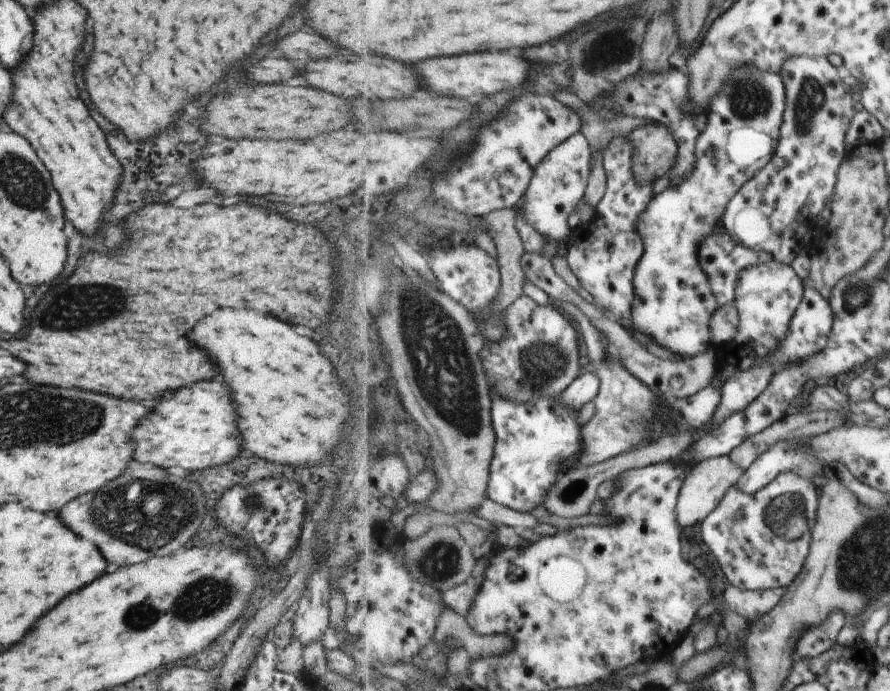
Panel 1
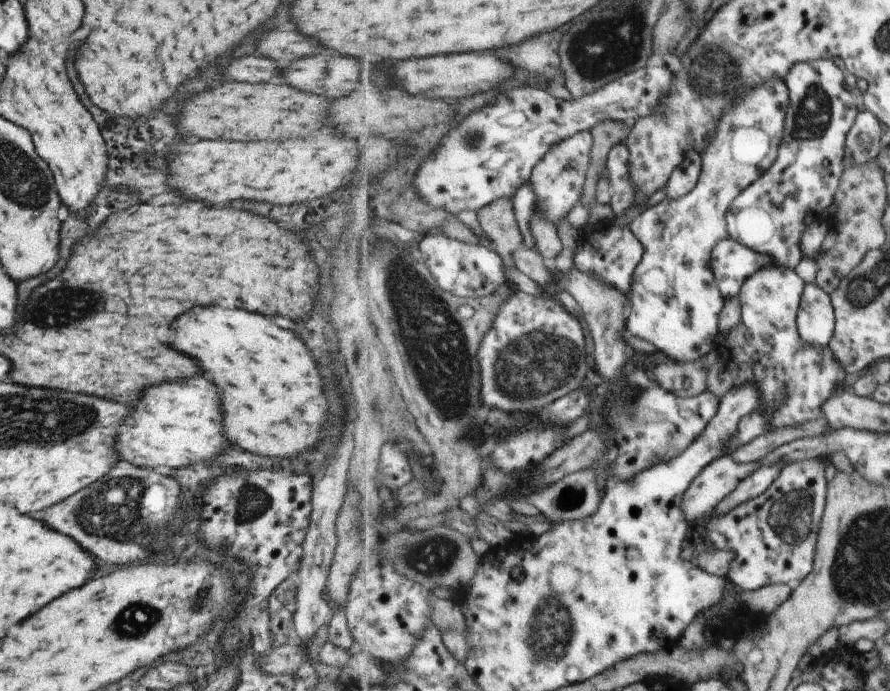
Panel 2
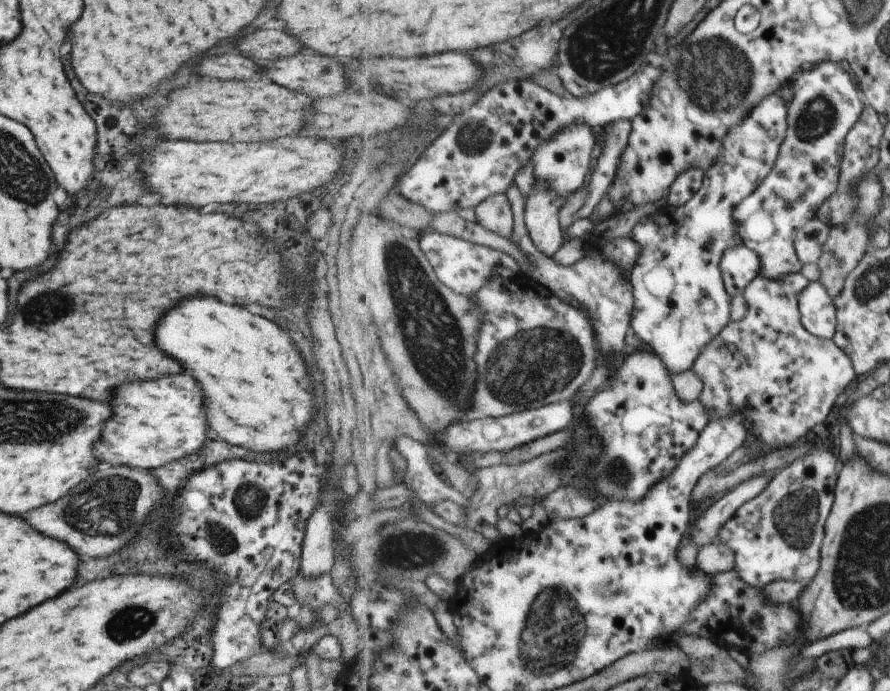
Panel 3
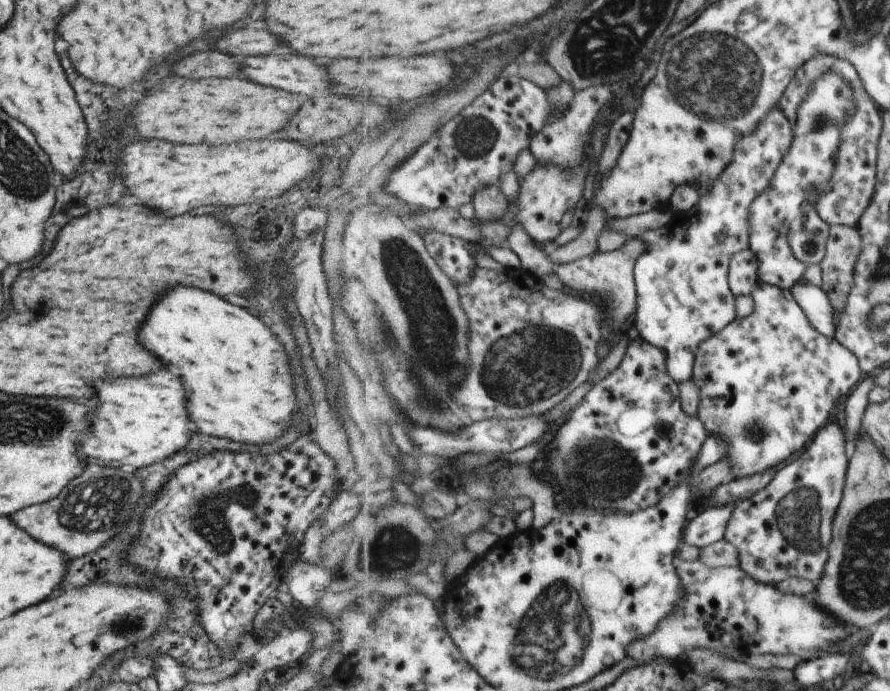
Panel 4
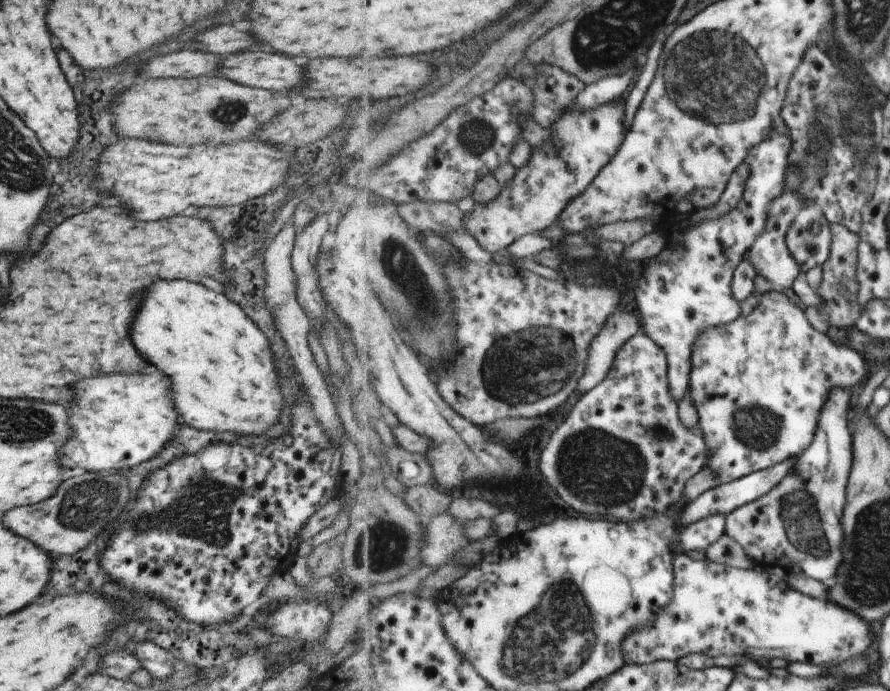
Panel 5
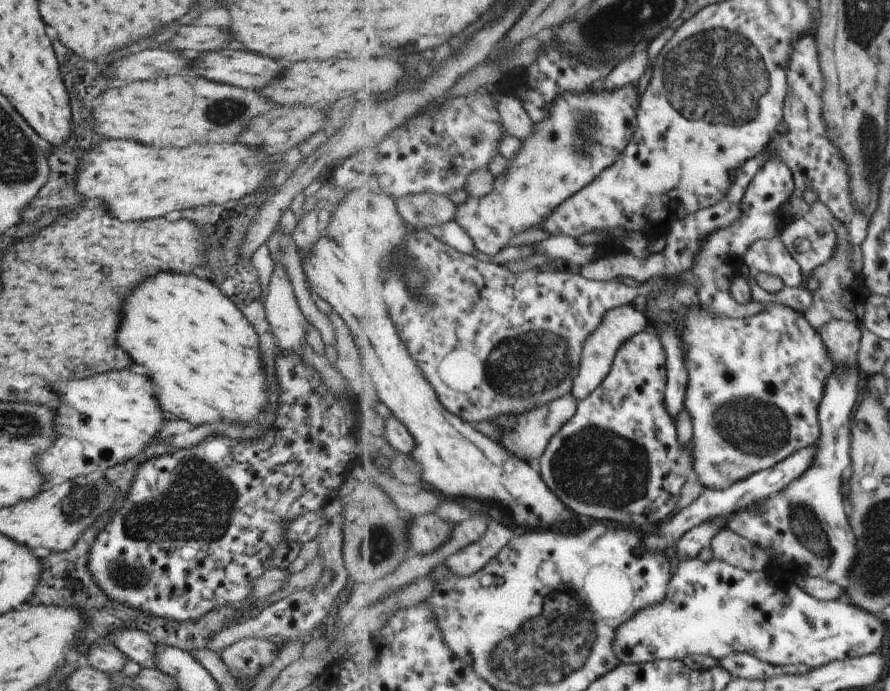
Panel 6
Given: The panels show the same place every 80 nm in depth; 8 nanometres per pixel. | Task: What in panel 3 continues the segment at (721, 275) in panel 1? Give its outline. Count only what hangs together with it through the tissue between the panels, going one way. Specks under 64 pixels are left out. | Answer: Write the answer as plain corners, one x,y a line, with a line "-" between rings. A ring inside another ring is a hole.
747,245
728,248
723,255
720,267
729,294
731,296
745,294
749,284
760,276
762,264
757,252

